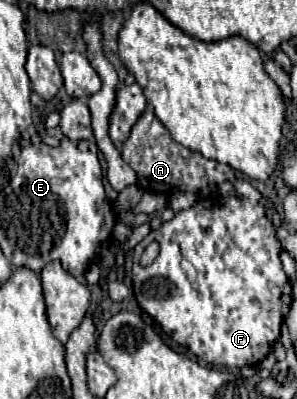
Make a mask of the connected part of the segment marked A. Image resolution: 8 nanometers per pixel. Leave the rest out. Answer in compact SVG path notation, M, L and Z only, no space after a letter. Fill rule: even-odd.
M151 106L145 108L143 116L131 128L129 138L123 142L121 156L135 170L137 184L145 192L153 192L153 194L197 192L207 186L219 186L226 181L233 183L236 180L235 171L229 165L209 160L209 158L201 156L199 152L179 146L173 140L173 136L169 134L169 130L157 120Z

